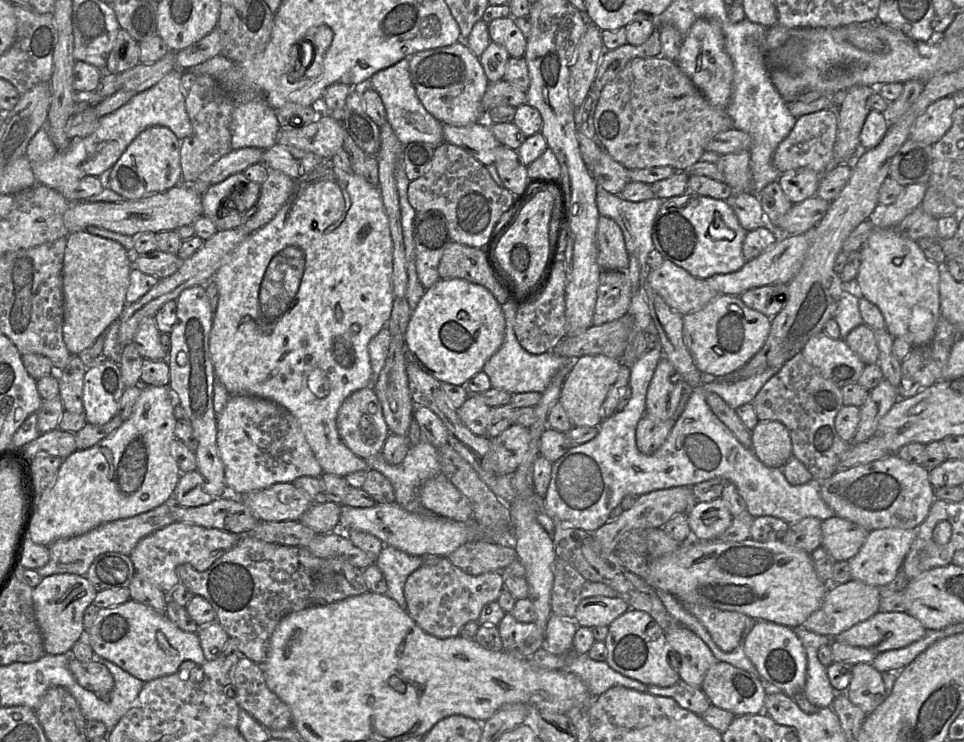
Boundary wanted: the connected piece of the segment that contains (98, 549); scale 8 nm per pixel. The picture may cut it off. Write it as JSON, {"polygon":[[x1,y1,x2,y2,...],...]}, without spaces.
{"polygon":[[173,494,173,497,166,503,148,512,104,523,79,536,58,539,48,546,50,550,49,562,44,567,35,570,43,578,61,573,85,576,94,559,100,554,118,552,130,556,132,550,141,539,175,522,175,517,173,516,174,505,176,503]]}

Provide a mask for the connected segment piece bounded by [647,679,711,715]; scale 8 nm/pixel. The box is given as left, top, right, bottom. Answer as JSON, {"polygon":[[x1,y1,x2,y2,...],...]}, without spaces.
{"polygon":[[681,679,671,687,647,686,649,694,672,698,680,707,697,715,702,715,711,705,699,687,693,687]]}

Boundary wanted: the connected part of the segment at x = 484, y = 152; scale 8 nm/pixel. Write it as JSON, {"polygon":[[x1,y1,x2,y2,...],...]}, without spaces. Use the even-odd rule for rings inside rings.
{"polygon":[[479,122,466,126,443,124,443,138,444,142,465,149,484,166,494,164,496,148,502,145,490,126]]}

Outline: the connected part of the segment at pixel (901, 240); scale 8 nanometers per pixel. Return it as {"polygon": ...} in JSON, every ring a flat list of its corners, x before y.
{"polygon":[[875,227,859,252,860,266,855,281,861,296,881,311,888,333,912,347,932,341,941,317,941,266,929,260,918,243,901,235,896,227]]}

